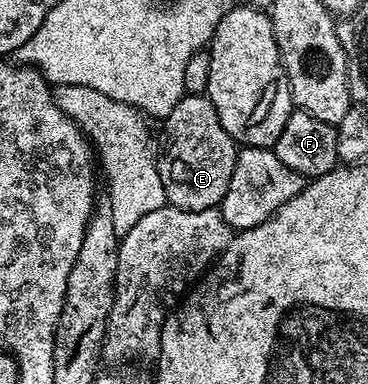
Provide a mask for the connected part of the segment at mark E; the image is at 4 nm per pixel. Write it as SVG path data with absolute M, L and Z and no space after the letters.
M186 95L174 107L174 111L170 111L170 115L163 118L162 125L164 130L158 133L156 166L158 175L162 175L162 187L166 191L167 204L182 211L206 211L217 208L220 200L226 195L226 187L230 187L230 175L234 175L238 146L226 131L226 127L222 127L218 111L214 111L214 103L206 95Z

